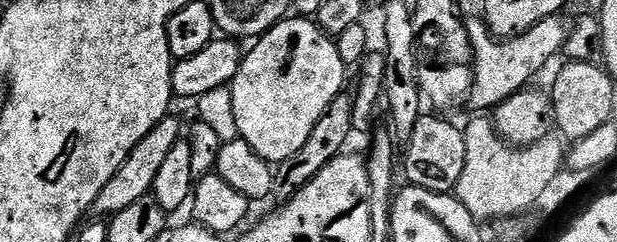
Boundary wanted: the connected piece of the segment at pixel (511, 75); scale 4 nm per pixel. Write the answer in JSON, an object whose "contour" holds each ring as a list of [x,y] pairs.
{"contour":[[[551,17],[540,21],[535,27],[529,27],[525,33],[515,39],[499,41],[491,35],[489,26],[481,18],[470,19],[466,24],[470,34],[470,45],[473,51],[473,83],[468,96],[468,103],[474,107],[493,109],[523,90],[526,83],[554,54],[561,52],[566,45],[567,20],[562,17]]]}

